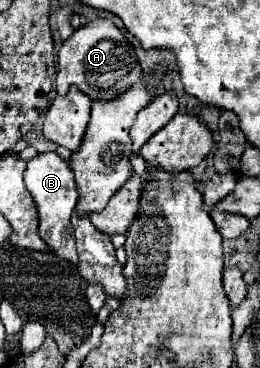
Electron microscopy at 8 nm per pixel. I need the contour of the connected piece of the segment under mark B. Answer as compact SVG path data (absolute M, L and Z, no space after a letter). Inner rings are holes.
M38 153L28 161L26 167L26 189L32 195L36 209L38 209L38 223L40 223L40 237L48 243L48 247L62 259L78 263L76 245L74 245L74 231L70 225L70 215L74 211L78 191L74 183L74 173L68 163L58 153Z

